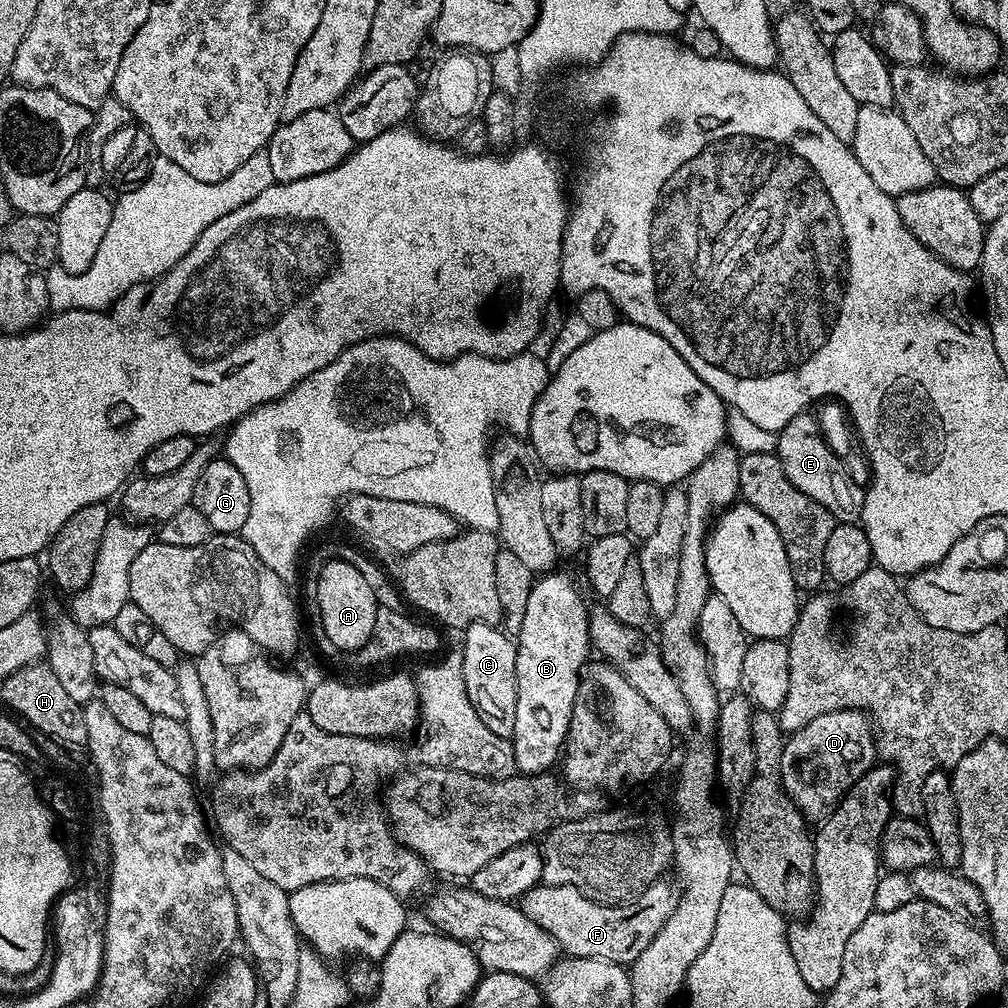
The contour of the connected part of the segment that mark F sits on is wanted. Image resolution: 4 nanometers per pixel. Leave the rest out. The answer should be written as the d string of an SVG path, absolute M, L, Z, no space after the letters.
M664 878L656 880L645 890L642 897L644 908L638 908L640 906L635 903L606 904L585 896L572 884L548 885L543 882L519 897L518 907L526 914L526 918L530 918L530 922L549 932L556 939L557 945L563 951L564 948L568 951L565 953L569 957L602 958L606 962L628 966L640 957L640 948L654 942L658 930L662 930L676 909L677 889L672 889L666 881Z

